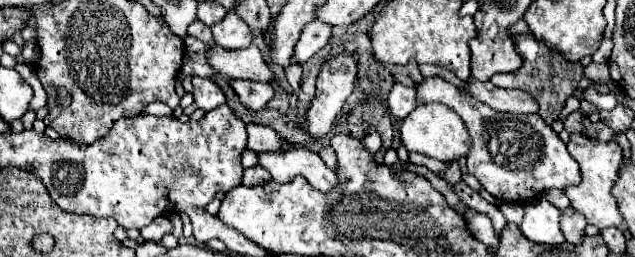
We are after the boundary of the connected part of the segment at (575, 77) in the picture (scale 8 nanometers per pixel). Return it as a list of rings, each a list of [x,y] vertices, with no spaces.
[[[517,34],[515,36],[515,48],[517,54],[523,58],[523,70],[515,70],[511,73],[496,74],[491,82],[499,88],[519,88],[529,92],[539,102],[539,116],[551,124],[559,118],[565,100],[573,96],[577,90],[581,78],[583,78],[583,64],[581,62],[569,62],[559,52],[547,48],[543,42],[535,40],[533,34]]]

